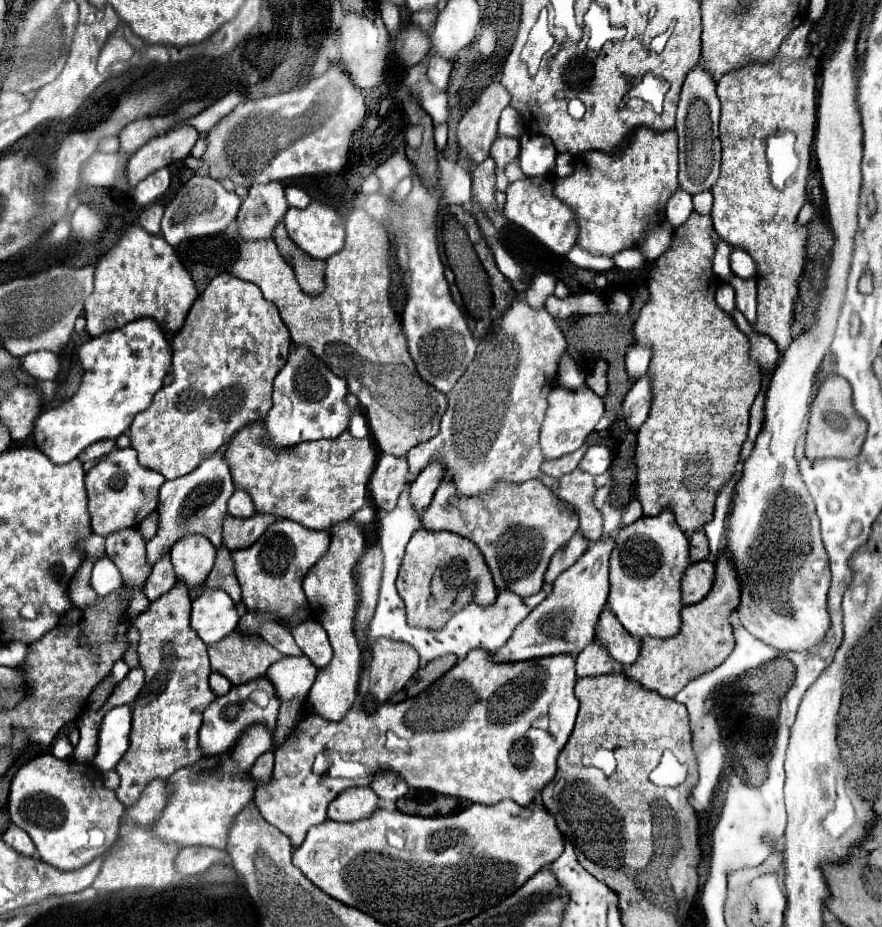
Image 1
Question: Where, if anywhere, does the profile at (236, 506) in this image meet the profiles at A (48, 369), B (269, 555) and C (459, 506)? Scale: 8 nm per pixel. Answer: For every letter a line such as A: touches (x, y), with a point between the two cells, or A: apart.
A: apart
B: apart
C: apart

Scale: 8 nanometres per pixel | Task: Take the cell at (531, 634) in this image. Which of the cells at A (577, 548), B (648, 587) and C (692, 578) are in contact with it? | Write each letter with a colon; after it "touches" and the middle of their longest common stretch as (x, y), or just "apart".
A: touches (571, 564)
B: touches (609, 571)
C: apart

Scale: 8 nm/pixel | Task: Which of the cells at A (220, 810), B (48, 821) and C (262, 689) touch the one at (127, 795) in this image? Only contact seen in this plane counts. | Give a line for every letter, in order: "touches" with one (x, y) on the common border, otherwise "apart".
A: touches (186, 766)
B: touches (80, 762)
C: touches (201, 726)

